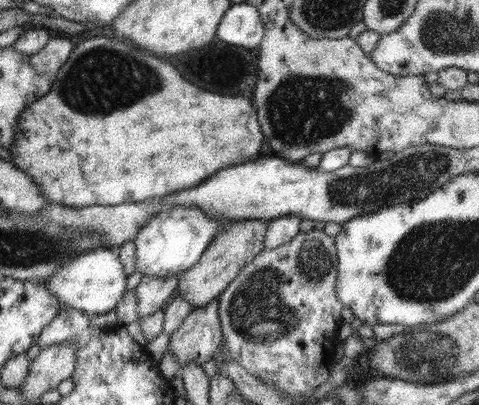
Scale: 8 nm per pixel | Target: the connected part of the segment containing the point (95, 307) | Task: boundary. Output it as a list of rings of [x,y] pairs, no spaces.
[[[96,247],[60,265],[48,278],[40,281],[61,302],[62,307],[75,308],[88,315],[98,315],[116,308],[127,291],[127,278],[118,252],[106,247]]]

